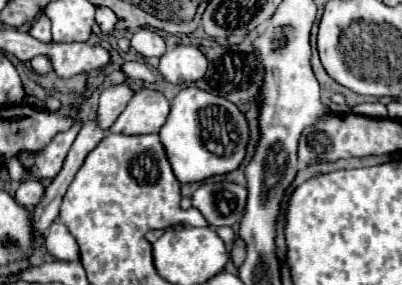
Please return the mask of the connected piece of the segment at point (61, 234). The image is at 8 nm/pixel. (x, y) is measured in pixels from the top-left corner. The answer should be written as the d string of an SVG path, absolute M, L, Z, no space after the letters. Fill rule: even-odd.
M54 222L46 236L46 248L48 252L56 258L56 260L66 260L66 262L72 262L72 260L80 260L80 248L76 244L76 238L68 232L68 228L64 228L62 222Z

